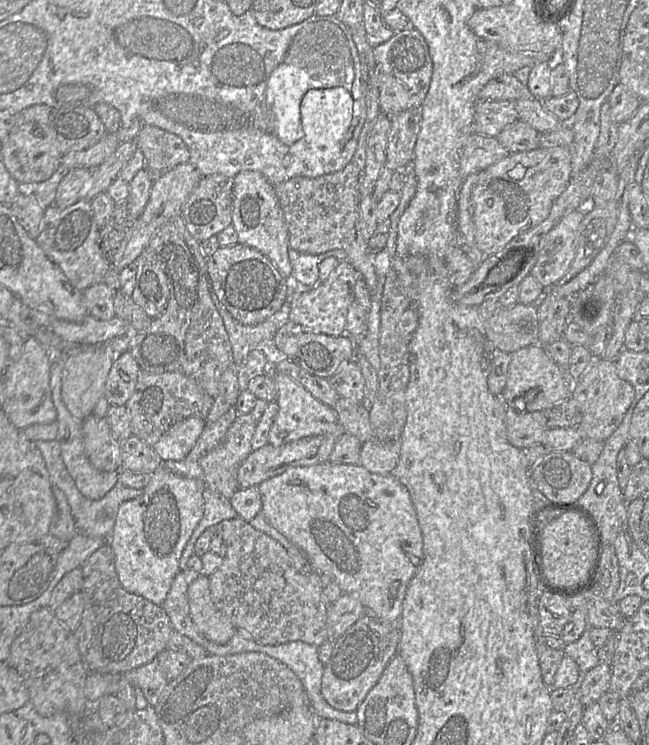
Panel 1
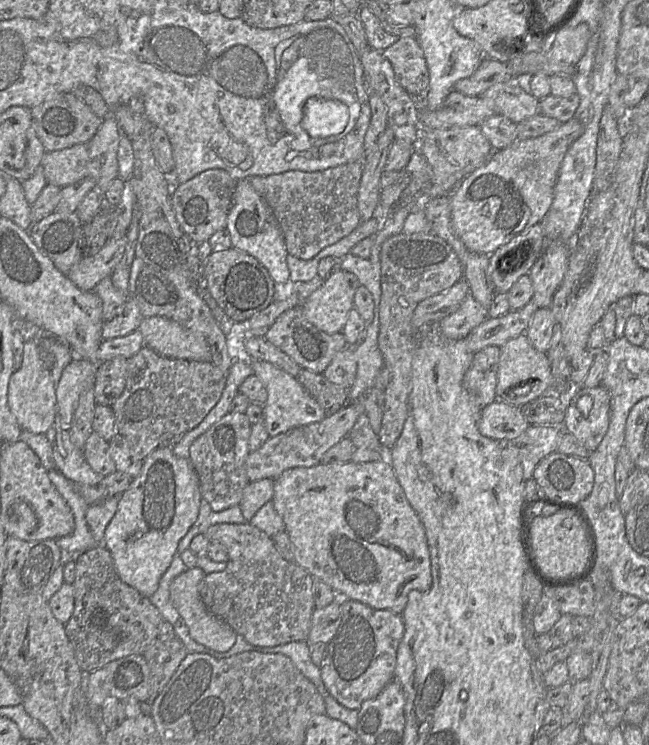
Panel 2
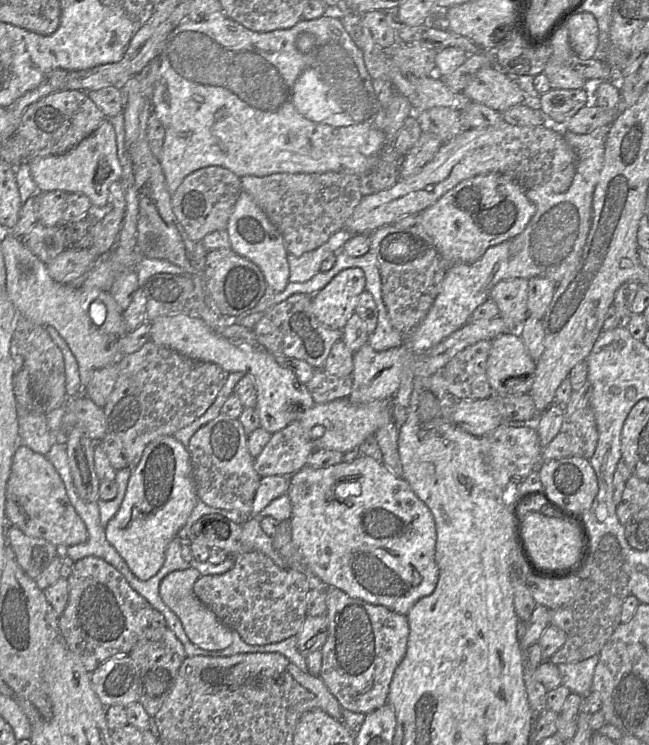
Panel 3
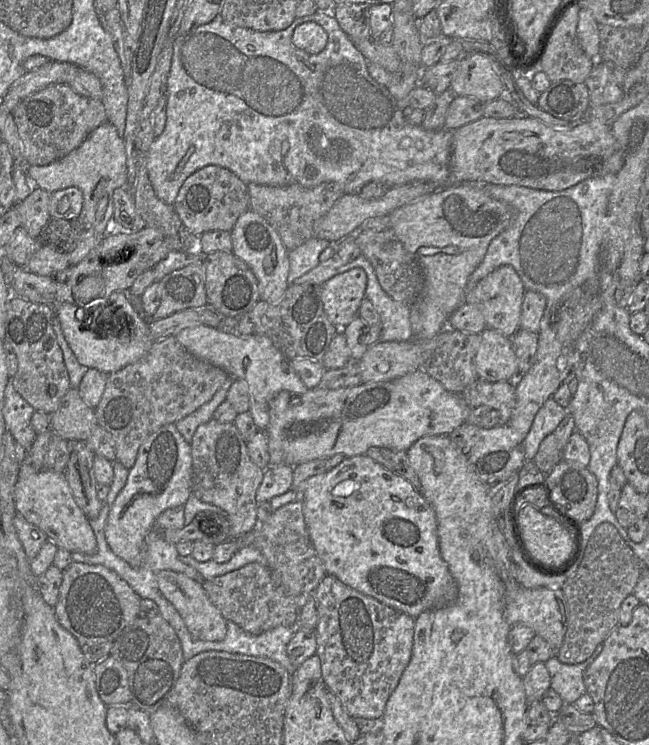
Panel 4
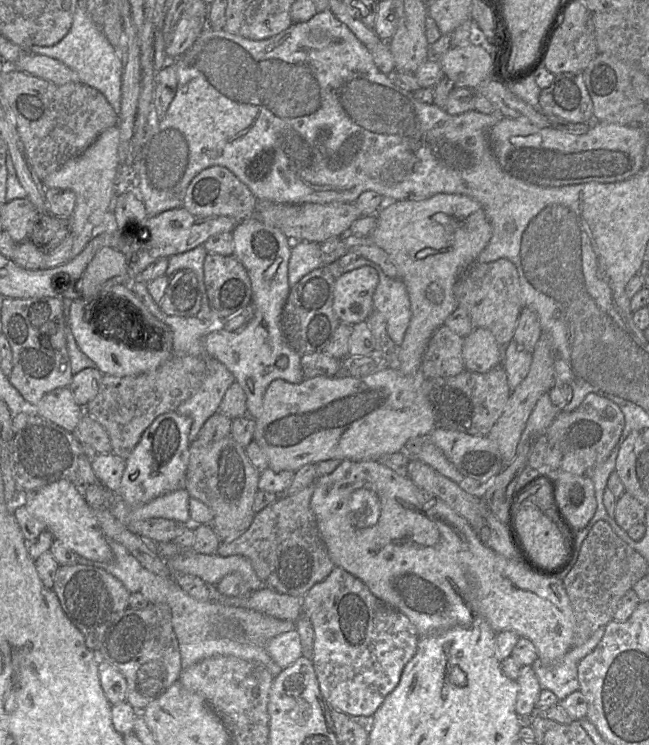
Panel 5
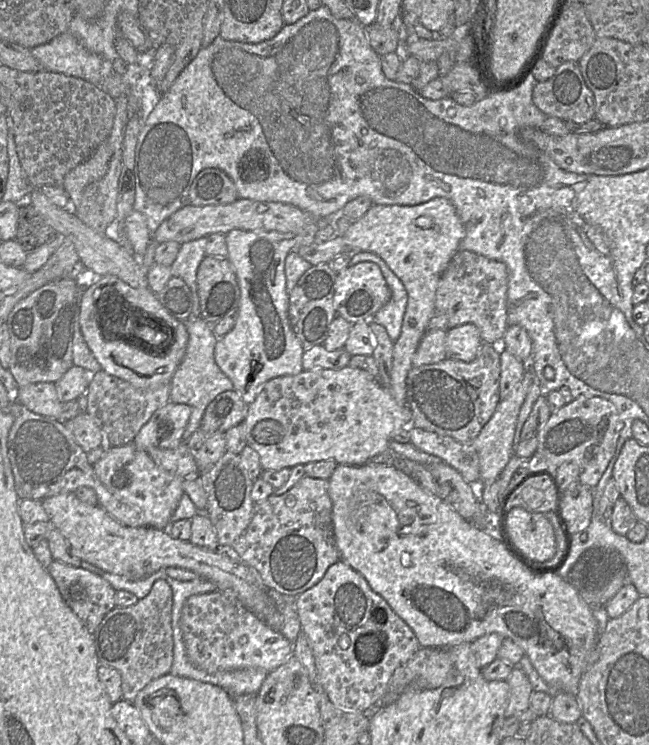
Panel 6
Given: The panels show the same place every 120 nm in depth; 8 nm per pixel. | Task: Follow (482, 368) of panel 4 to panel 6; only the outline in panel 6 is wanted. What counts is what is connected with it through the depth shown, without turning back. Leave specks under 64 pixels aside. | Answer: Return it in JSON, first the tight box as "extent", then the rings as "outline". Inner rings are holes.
{"extent":[446,324,483,362],"outline":[[[463,324],[446,331],[446,359],[471,362],[475,359],[483,341],[478,328],[473,324]]]}

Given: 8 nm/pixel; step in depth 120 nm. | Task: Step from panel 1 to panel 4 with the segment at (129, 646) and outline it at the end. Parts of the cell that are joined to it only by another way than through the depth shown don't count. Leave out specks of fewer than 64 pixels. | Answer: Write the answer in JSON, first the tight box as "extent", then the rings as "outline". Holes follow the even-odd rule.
{"extent":[54,561,141,665],"outline":[[[73,561],[62,571],[62,576],[59,599],[54,607],[57,621],[77,640],[85,658],[95,665],[110,656],[113,643],[120,632],[139,617],[141,597],[116,572],[103,565]]]}

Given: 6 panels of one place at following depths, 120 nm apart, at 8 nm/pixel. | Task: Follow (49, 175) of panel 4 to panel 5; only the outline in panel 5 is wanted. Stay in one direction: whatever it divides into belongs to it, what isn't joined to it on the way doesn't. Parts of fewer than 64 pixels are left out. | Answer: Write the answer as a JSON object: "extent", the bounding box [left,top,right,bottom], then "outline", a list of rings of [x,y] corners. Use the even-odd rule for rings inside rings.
{"extent":[42,126,120,259],"outline":[[[113,126],[106,129],[85,152],[67,161],[42,181],[45,188],[67,189],[76,195],[75,208],[69,219],[72,234],[71,259],[80,254],[96,236],[97,228],[111,220],[114,214],[116,178],[120,167],[119,142],[119,128]]]}

